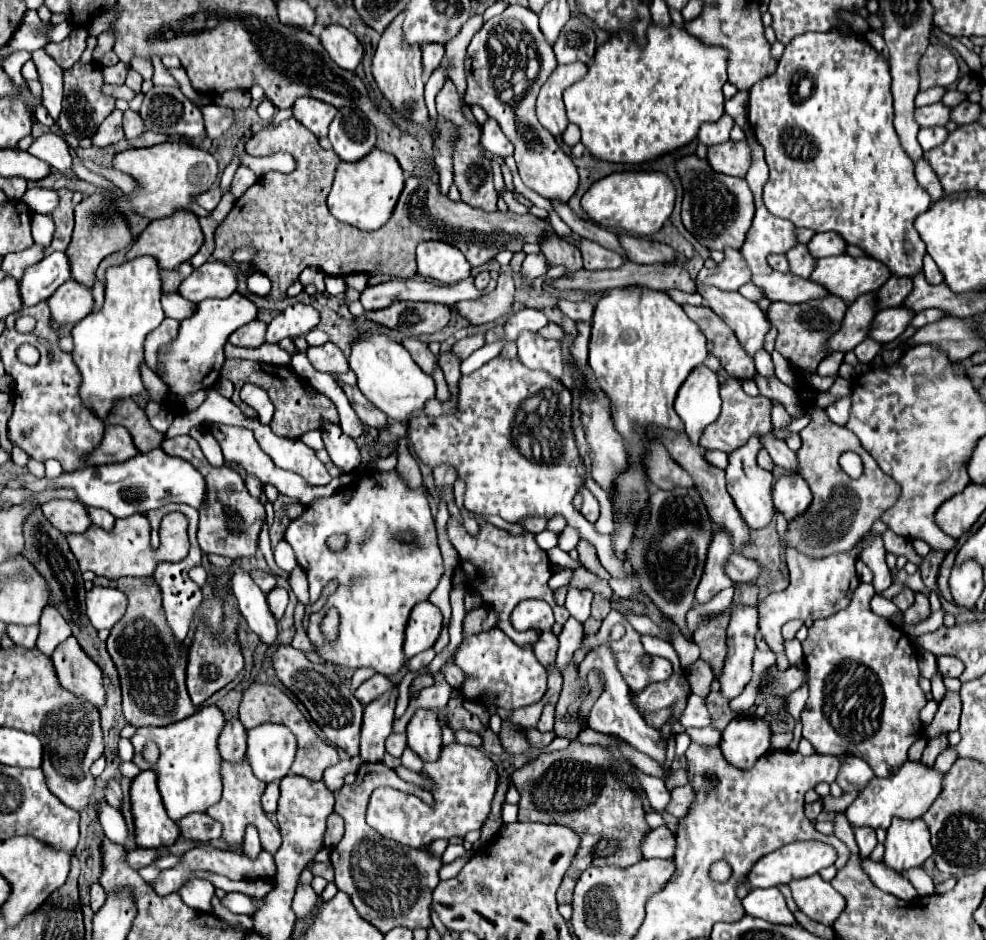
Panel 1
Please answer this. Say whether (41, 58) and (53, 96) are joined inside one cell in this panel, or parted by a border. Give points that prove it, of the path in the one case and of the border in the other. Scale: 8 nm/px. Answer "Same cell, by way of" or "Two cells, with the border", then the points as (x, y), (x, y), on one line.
Same cell, by way of (51, 77)

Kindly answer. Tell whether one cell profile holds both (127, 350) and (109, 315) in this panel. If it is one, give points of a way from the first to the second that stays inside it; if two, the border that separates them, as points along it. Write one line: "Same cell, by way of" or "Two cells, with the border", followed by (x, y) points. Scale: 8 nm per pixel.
Same cell, by way of (126, 330)

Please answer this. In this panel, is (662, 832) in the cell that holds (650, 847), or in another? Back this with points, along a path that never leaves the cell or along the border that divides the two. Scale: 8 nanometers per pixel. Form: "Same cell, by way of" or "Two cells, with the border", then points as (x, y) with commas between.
Same cell, by way of (653, 838)

